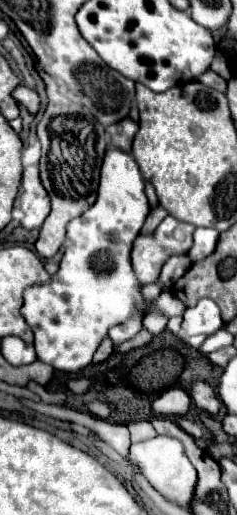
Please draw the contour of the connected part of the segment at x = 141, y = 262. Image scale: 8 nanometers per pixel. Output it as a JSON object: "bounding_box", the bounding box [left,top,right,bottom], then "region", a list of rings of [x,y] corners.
{"bounding_box":[131,215,195,285],"region":[[[167,215],[153,235],[139,235],[131,249],[131,265],[139,285],[157,281],[163,263],[173,253],[187,253],[193,245],[195,227]]]}

